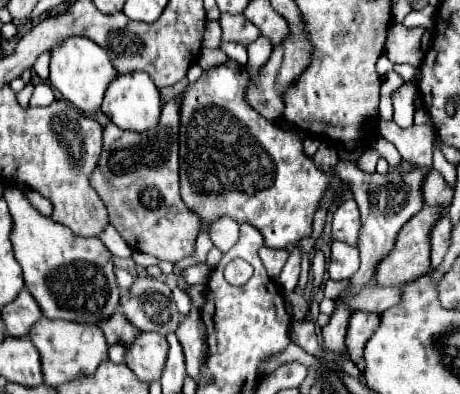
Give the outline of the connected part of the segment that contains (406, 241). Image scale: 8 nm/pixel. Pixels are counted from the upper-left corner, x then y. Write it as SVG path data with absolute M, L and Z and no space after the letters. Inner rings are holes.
M425 206L419 214L415 214L415 218L411 218L411 222L407 222L395 240L395 248L391 250L391 254L387 254L379 266L377 266L377 282L381 286L399 286L405 282L411 282L423 274L429 272L431 264L429 264L429 242L427 242L427 230L431 230L431 222L435 222L435 210L431 210L431 206Z

